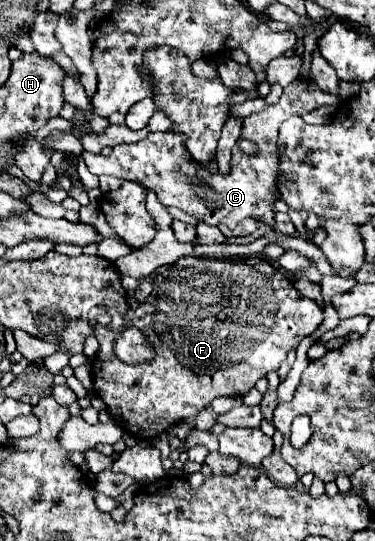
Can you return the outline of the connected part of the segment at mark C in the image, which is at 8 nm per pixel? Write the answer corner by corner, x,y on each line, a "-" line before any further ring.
300,77
292,81
288,87
284,87
282,97
262,109
260,113
252,113
244,117
242,123
242,139
248,139
256,145
256,153
248,155
240,147
232,149
232,171
228,177
210,175
206,169
196,169
188,157
184,157
184,149
180,149
180,137
176,133
150,133
146,139
130,145
114,145
112,153
108,157
94,155
88,151
82,151
82,159
86,167
94,175
114,175
128,181
142,181
148,189
152,189
158,195
158,201
162,205
180,207
182,211
194,215
196,219
218,225
226,223
230,229
238,225
238,221
246,217
254,217
260,223
274,227
274,203
280,199
280,149
278,149
278,127
290,117
290,115
306,115
312,109
318,109
322,105
336,107
338,99
326,91
322,91
312,79

